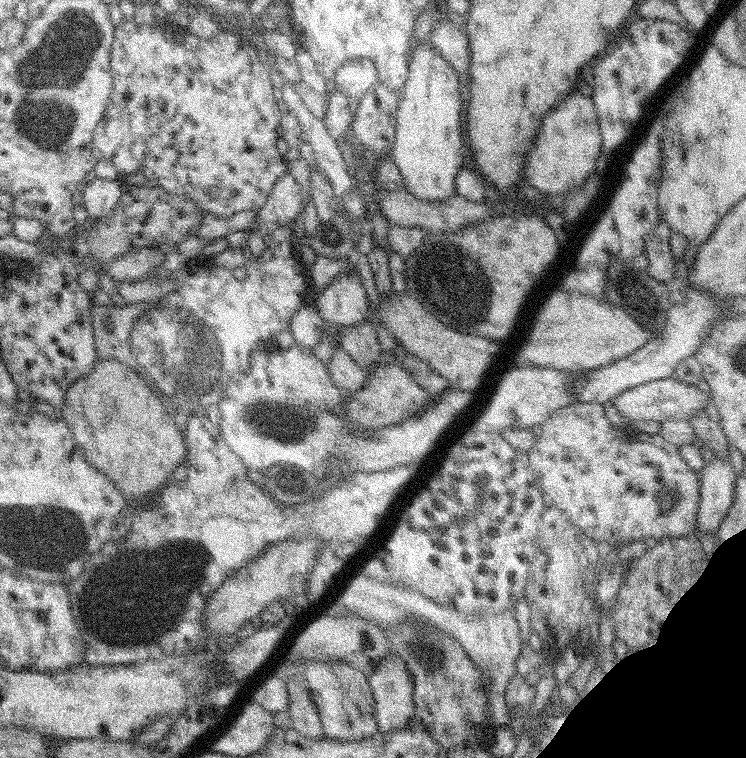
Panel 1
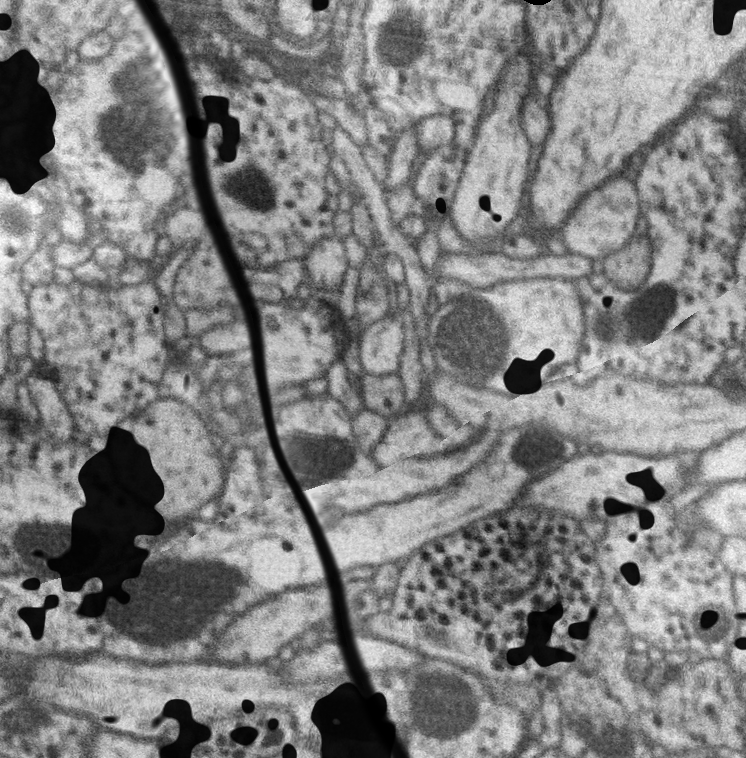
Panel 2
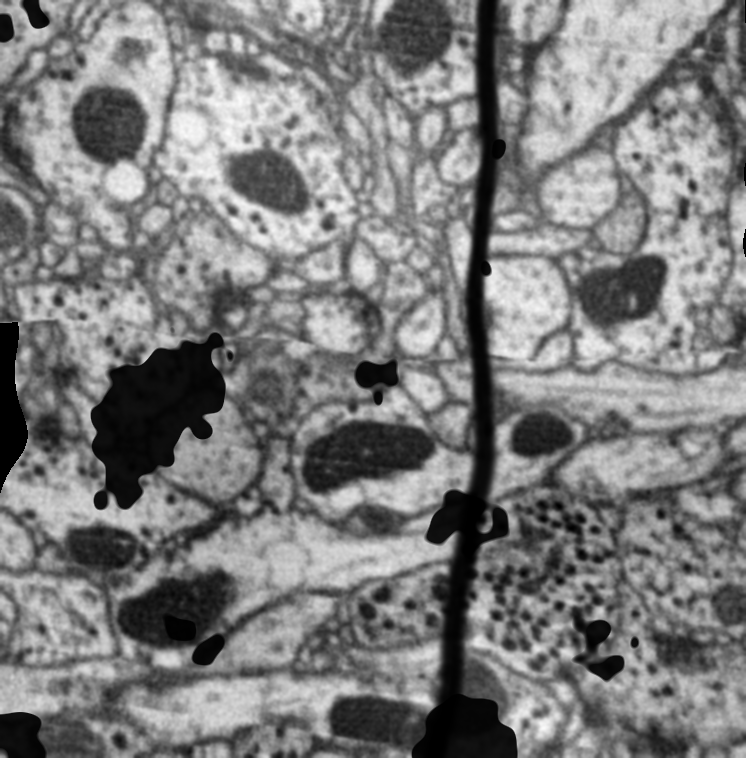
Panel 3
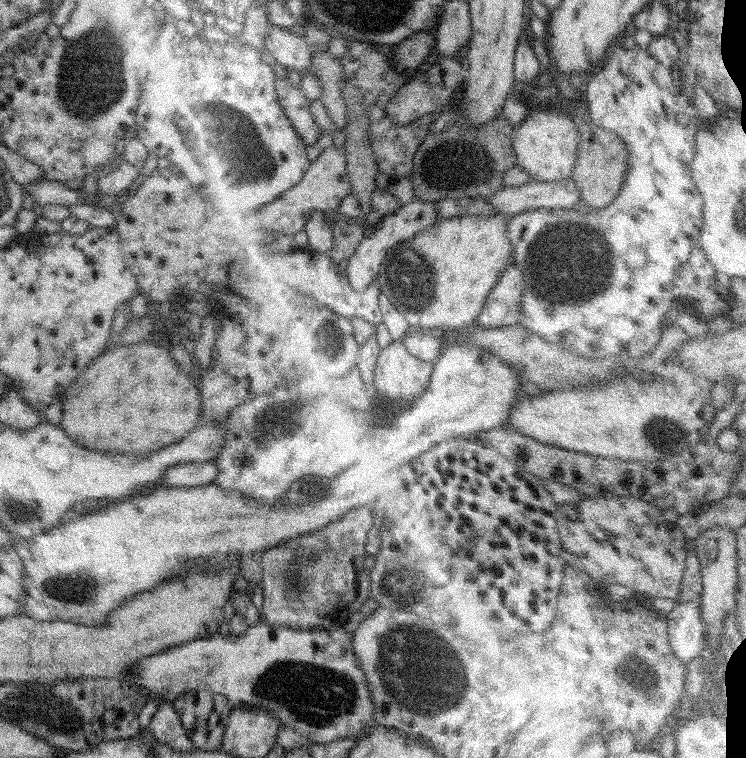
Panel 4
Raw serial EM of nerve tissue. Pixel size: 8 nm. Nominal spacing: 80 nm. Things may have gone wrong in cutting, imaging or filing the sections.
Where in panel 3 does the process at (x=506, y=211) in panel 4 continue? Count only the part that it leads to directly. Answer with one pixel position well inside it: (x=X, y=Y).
(x=549, y=240)

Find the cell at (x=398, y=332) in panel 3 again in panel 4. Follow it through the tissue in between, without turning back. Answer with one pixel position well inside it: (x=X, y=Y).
(x=366, y=263)

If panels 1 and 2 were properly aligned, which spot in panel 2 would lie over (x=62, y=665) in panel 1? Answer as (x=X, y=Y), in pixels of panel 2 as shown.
(x=85, y=653)

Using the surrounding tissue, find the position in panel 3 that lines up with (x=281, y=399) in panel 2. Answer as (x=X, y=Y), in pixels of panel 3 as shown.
(x=349, y=392)

